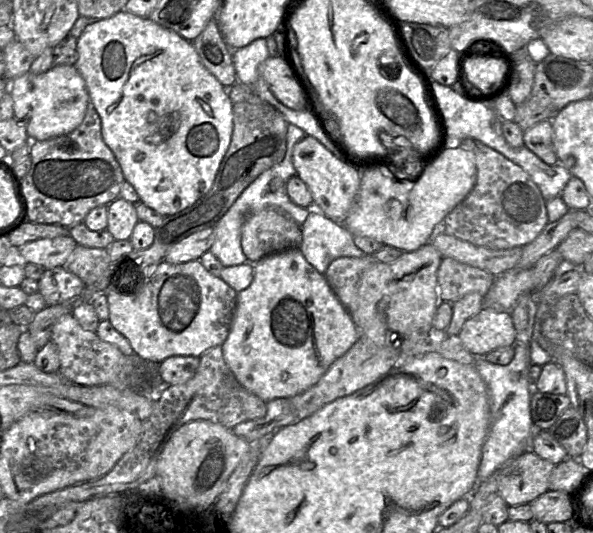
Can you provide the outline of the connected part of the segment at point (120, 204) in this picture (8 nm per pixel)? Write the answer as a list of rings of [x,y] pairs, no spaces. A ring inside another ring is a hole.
[[[119,197],[107,205],[107,210],[108,223],[106,229],[115,240],[129,240],[139,221],[134,203]]]

